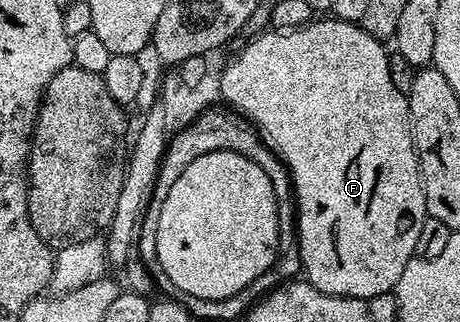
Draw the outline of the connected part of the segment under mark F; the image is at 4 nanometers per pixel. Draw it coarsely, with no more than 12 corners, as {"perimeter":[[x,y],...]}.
{"perimeter":[[260,34],[220,96],[284,161],[298,262],[392,294],[429,218],[383,41]]}

